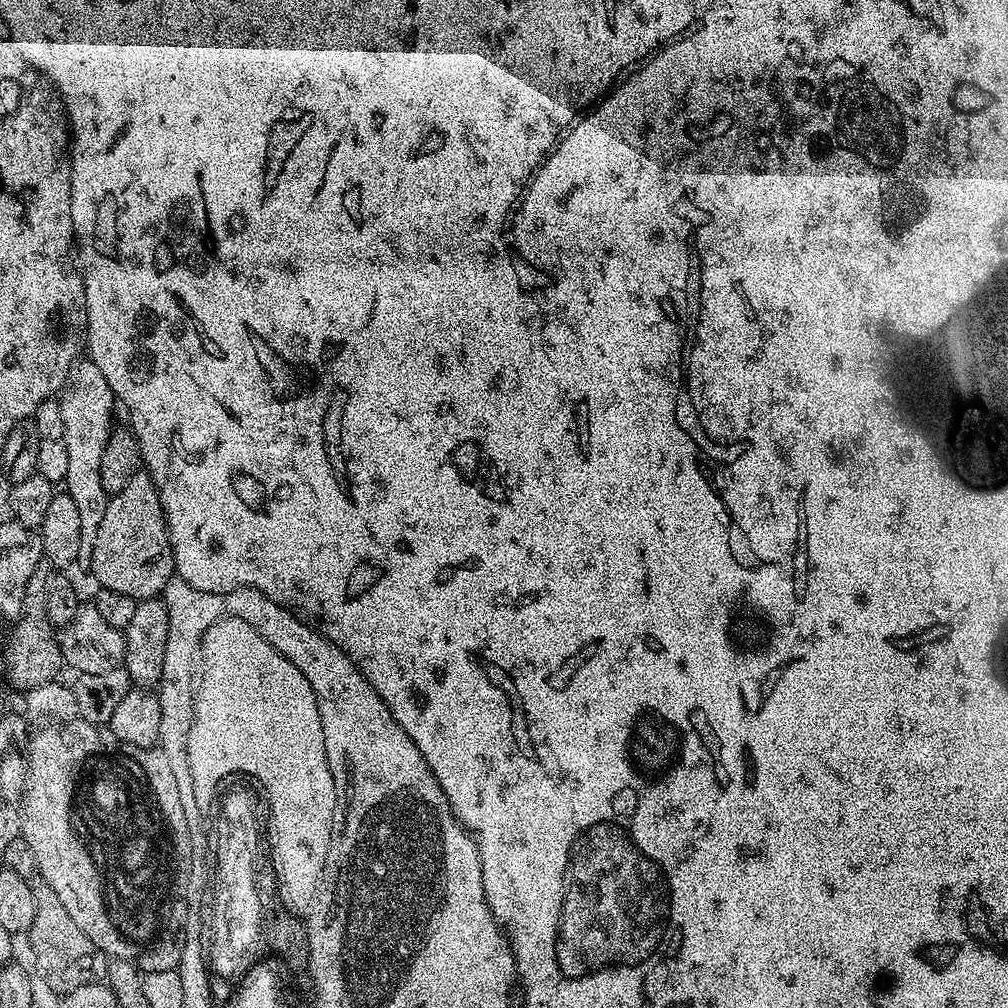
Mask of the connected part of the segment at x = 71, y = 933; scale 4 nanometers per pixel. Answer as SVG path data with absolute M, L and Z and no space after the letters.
M47 886L36 888L36 909L34 922L26 933L26 940L32 947L32 964L36 967L35 975L44 979L44 984L52 992L65 994L88 983L99 984L108 975L109 961L103 952L82 934L82 930L66 914L66 906L58 899L58 894Z

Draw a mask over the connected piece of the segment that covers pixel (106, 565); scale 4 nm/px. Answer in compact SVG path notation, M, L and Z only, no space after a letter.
M147 471L136 472L134 478L126 482L124 489L111 493L106 506L106 515L102 518L102 526L98 526L98 534L94 538L94 554L90 567L96 575L97 585L100 588L126 594L137 602L157 599L163 593L164 587L176 576L174 550L170 546L170 534L166 526L162 502L158 498L156 483L152 481Z

